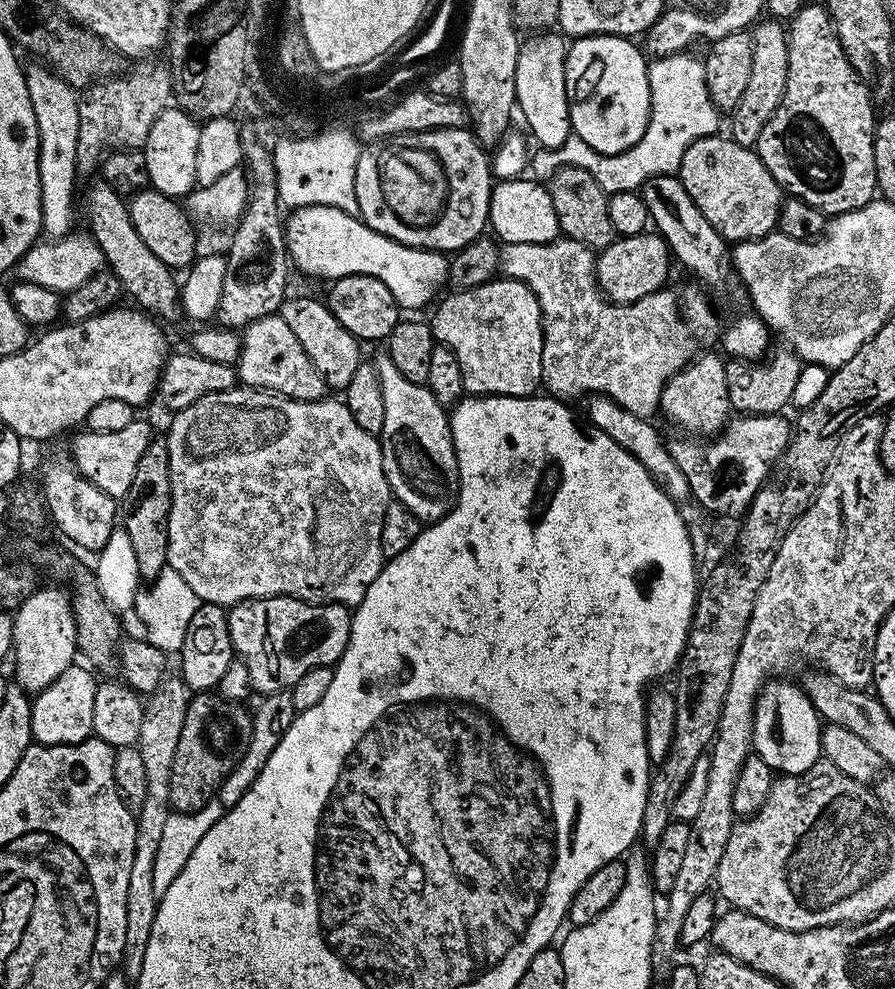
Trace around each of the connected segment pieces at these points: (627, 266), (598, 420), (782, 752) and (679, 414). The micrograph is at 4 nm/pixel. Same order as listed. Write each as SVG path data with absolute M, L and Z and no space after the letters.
M649 230L637 236L622 236L596 256L596 282L601 292L614 304L633 304L638 298L661 291L668 280L670 253L667 241L655 231Z
M593 395L588 402L588 413L586 413L588 423L598 430L610 434L610 438L614 438L614 442L618 442L618 446L622 446L622 450L626 450L631 456L638 458L638 462L642 462L642 466L646 466L648 473L659 482L660 488L668 493L671 500L683 502L684 499L686 501L689 499L686 474L682 474L678 462L670 454L666 440L660 437L660 432L652 425L651 419L630 414L630 410L618 406L618 402L614 402L609 396Z
M772 678L767 681L756 694L755 700L755 712L753 714L753 736L752 736L752 748L754 749L755 755L762 757L762 759L767 762L772 768L773 773L783 774L786 776L801 776L803 772L811 772L813 766L821 759L822 753L820 750L820 733L822 731L822 720L814 706L808 699L807 693L804 691L803 687L797 686L796 688L792 684L787 684L784 678Z
M707 352L697 355L681 372L673 374L666 382L660 399L659 411L665 412L682 431L693 432L696 438L712 438L723 432L732 412L725 361Z

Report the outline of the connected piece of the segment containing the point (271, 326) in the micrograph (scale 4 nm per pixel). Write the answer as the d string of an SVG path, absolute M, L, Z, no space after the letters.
M278 314L263 316L248 324L242 335L242 350L236 369L237 377L245 387L262 388L296 401L316 401L327 397L326 382L314 368L285 317L282 319Z

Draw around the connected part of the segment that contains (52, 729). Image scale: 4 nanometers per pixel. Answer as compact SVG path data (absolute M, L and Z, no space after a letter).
M74 662L69 668L62 670L62 674L58 674L58 678L46 690L35 695L32 700L32 738L35 743L77 744L93 735L91 723L93 721L94 696L98 680L91 676L93 673L87 667L84 668L79 668L79 663Z

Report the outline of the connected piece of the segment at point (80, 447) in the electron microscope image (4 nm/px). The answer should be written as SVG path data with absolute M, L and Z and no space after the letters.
M132 420L121 426L117 432L84 432L75 433L72 440L71 463L77 472L86 477L98 490L110 494L117 502L123 501L130 490L130 482L134 482L134 470L138 470L138 462L142 454L146 454L146 446L154 435L154 429L144 420Z

